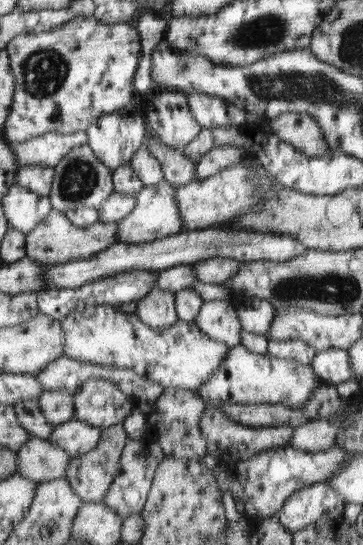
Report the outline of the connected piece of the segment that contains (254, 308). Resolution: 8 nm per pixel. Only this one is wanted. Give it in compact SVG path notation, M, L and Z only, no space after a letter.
M256 298L244 302L236 309L242 329L264 336L268 333L268 327L274 319L274 311L274 306L268 300Z

